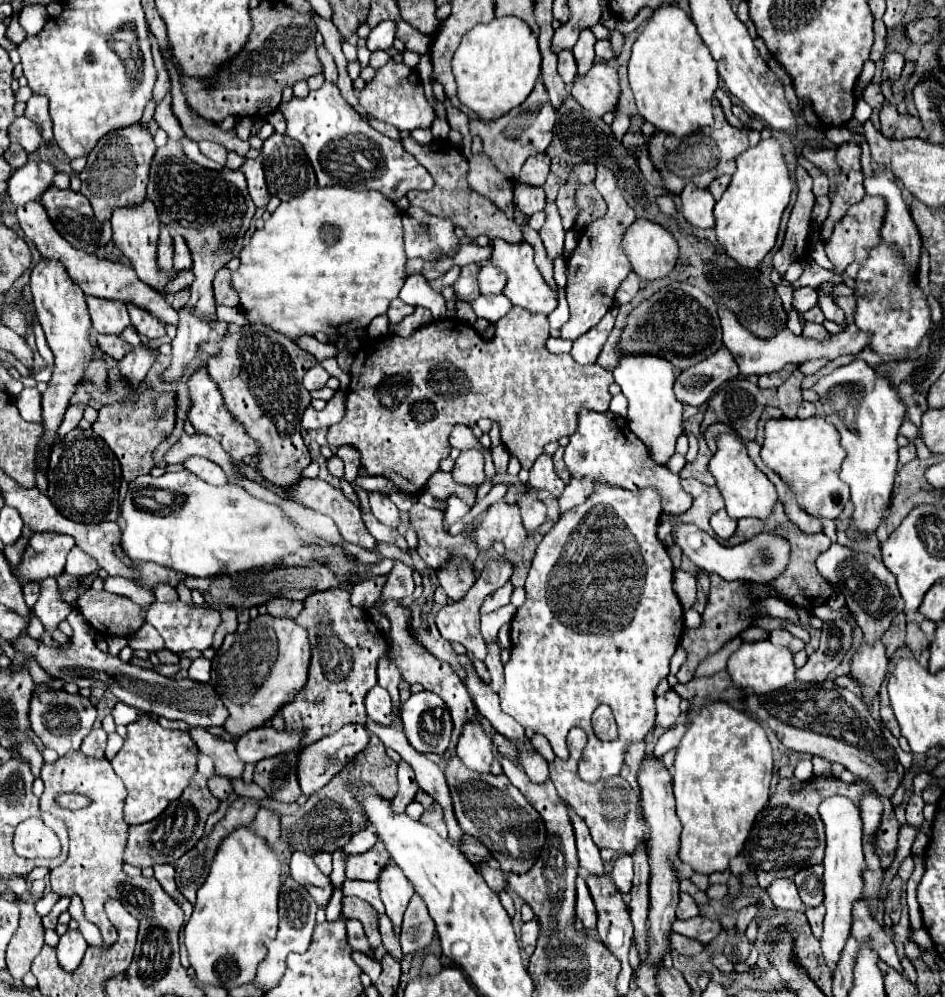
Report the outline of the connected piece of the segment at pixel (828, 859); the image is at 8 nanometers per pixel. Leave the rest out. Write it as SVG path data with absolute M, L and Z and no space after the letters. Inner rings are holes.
M828 797L820 803L820 817L826 825L826 855L824 855L824 905L826 905L826 917L824 917L824 933L822 933L822 955L830 971L836 971L836 963L840 959L840 953L850 937L852 929L852 907L856 901L864 899L864 869L866 859L862 851L862 821L858 807L848 797Z

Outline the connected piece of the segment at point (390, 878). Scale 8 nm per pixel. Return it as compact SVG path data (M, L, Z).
M388 863L382 873L378 875L378 887L380 887L380 897L386 907L386 915L392 919L396 933L400 933L400 921L404 915L404 909L410 903L410 897L414 895L412 883L408 877L402 873L402 869L394 863Z

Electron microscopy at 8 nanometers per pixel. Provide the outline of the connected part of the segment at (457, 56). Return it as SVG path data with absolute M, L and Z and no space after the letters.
M500 17L500 19L492 19L492 23L488 25L476 25L464 35L458 51L454 53L452 71L454 71L456 85L458 85L456 95L466 107L478 113L480 119L502 117L510 109L518 107L530 95L530 91L534 89L540 77L540 51L538 51L536 35L524 25L524 21L516 17Z

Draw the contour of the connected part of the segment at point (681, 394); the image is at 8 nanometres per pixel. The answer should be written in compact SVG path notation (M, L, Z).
M726 347L718 349L690 369L676 369L674 393L684 405L702 405L728 379L738 377L738 365Z

